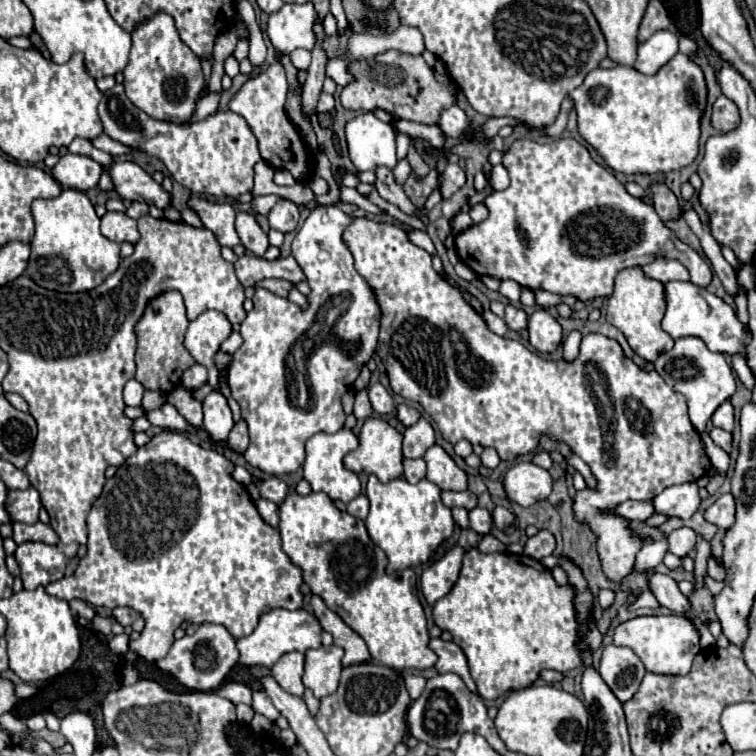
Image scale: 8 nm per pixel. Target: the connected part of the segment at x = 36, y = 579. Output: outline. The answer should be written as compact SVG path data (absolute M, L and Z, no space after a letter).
M22 543L14 553L20 565L20 577L24 581L24 589L46 587L52 581L64 577L66 559L56 545L46 543Z

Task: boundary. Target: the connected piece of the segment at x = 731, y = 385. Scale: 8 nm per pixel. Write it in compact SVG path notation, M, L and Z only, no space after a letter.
M698 337L676 339L674 347L654 361L654 369L674 391L688 399L688 415L698 433L704 433L712 413L736 393L736 375L724 355L712 353Z

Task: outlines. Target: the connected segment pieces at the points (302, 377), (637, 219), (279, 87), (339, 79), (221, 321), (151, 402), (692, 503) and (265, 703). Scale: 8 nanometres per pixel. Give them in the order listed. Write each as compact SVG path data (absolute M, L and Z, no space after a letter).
M334 205L316 207L298 235L292 241L292 255L308 277L310 285L310 307L300 311L294 303L268 293L262 287L256 287L252 297L254 309L242 321L240 335L244 339L242 347L234 353L234 361L228 375L228 385L232 397L238 401L242 409L242 419L248 423L250 445L246 449L246 461L268 475L284 475L294 473L304 463L304 443L320 433L330 431L336 433L344 427L344 411L342 411L342 395L352 387L356 377L360 375L360 367L374 355L378 345L380 331L380 305L376 301L374 289L360 277L354 267L354 257L342 243L342 231L348 227L350 217L342 213Z
M520 139L516 143L512 143L512 147L506 151L504 155L504 161L502 165L506 167L508 175L510 175L510 187L506 191L500 191L500 193L492 193L486 197L484 205L488 205L488 211L490 211L490 217L482 223L476 223L468 229L464 229L462 233L456 235L454 243L456 243L456 251L458 251L458 257L460 261L466 261L466 265L476 273L476 275L490 275L490 277L496 277L500 281L506 281L506 279L512 279L516 281L520 287L526 287L526 289L544 289L544 291L550 291L550 293L558 293L558 295L574 295L578 297L580 301L592 301L596 297L610 297L612 295L612 283L614 283L614 277L620 269L626 269L626 267L644 267L648 265L648 261L654 261L658 255L660 257L668 257L668 259L676 259L680 261L688 271L690 271L690 279L694 285L700 285L700 287L706 287L712 279L712 271L708 267L708 263L686 243L682 243L668 227L666 223L658 217L658 213L654 211L654 207L650 203L644 203L642 199L636 199L632 197L624 183L620 183L608 169L604 169L602 165L598 165L590 151L580 145L576 139L554 139L550 143L536 143L536 141L528 141L528 139Z
M274 63L266 71L262 71L260 75L256 75L252 79L248 79L242 85L242 89L230 101L230 111L242 115L248 121L248 127L252 129L252 133L258 141L260 157L268 165L272 165L276 169L286 169L294 177L310 175L310 165L312 165L310 155L308 155L296 127L292 125L292 121L288 119L288 115L284 111L286 93L288 93L288 83L286 83L284 67L280 63Z
M336 59L336 61L330 61L328 63L328 69L326 69L326 77L334 79L334 83L338 87L344 87L348 81L350 81L350 75L348 75L348 63L344 59Z
M204 311L194 321L190 321L184 335L186 349L196 359L196 363L208 367L208 383L216 391L220 387L218 387L218 371L212 363L212 357L220 349L220 345L230 337L230 333L232 325L220 311Z
M146 391L146 393L144 393L142 407L144 407L146 411L158 409L158 407L160 407L160 405L164 405L164 403L166 403L166 397L164 397L162 393L158 393L158 391Z
M692 481L692 483L668 487L652 499L652 505L656 505L656 515L678 517L678 519L686 521L696 513L698 505L700 505L698 485Z
M254 691L254 697L252 697L252 709L264 717L268 717L270 721L274 721L280 713L276 711L276 707L272 705L270 697L264 693L264 691Z

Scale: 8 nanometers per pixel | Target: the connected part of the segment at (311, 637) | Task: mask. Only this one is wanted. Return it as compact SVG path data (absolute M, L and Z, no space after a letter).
M272 609L260 617L260 623L252 631L252 635L236 641L236 647L240 651L240 663L248 667L254 667L254 665L272 667L284 653L290 653L290 651L304 653L308 649L318 649L320 645L322 645L322 627L318 619L304 609L296 609L296 611Z

